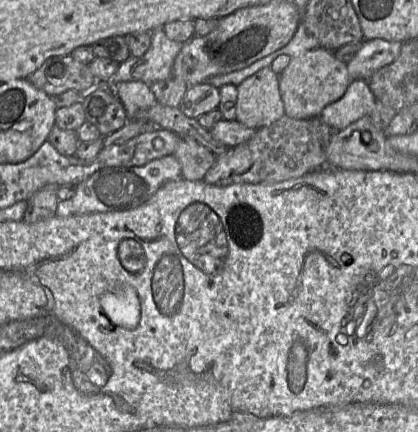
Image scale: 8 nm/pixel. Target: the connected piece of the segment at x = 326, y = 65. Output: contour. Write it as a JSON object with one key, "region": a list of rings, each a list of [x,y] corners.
{"region":[[[317,47],[292,57],[288,66],[279,75],[279,90],[285,115],[294,119],[319,116],[328,104],[344,95],[351,81],[347,63],[338,60],[334,51]]]}

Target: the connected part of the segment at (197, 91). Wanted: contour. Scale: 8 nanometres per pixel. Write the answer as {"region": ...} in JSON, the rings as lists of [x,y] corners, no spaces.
{"region":[[[202,82],[188,87],[178,108],[186,116],[197,119],[202,114],[217,109],[219,102],[219,89]]]}

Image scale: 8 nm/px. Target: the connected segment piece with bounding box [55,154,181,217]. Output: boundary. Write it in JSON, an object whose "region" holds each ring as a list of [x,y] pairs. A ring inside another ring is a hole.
{"region":[[[174,154],[152,160],[143,166],[103,168],[77,184],[72,198],[59,201],[55,215],[68,217],[134,209],[148,201],[165,183],[180,176],[181,165]]]}

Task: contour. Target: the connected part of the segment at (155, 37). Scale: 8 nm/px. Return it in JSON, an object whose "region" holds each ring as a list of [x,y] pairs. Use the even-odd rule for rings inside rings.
{"region":[[[163,27],[151,33],[151,44],[145,54],[139,57],[130,55],[120,63],[118,70],[107,81],[107,85],[116,85],[125,81],[142,81],[151,85],[156,81],[172,77],[172,67],[175,57],[183,43],[170,40]]]}

